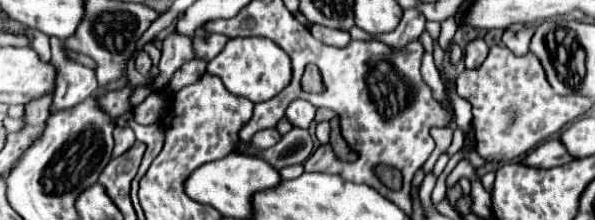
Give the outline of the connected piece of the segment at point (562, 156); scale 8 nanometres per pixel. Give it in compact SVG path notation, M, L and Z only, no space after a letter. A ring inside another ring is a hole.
M557 139L545 141L539 147L535 147L533 151L527 153L527 157L521 161L527 167L537 167L537 169L551 169L551 167L559 167L569 163L573 157L567 153L567 149L563 147L563 143L559 143Z

